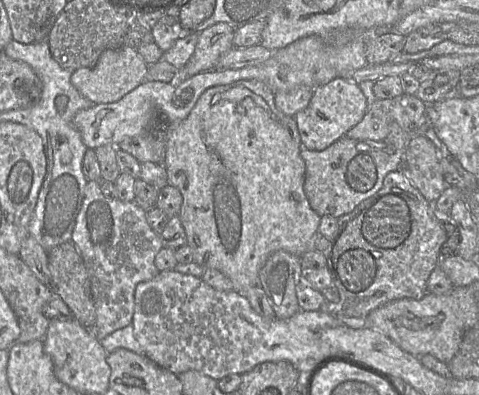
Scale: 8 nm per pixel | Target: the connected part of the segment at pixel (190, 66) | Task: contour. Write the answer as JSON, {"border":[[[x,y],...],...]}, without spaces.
{"border":[[[216,23],[198,34],[195,51],[170,82],[178,85],[186,79],[214,69],[221,55],[233,48],[235,29],[227,23]]]}

